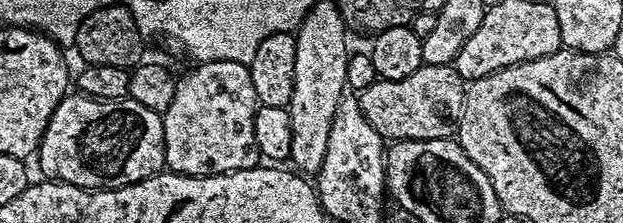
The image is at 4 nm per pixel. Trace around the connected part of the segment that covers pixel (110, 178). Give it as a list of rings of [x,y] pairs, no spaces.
[[[68,93],[53,109],[49,125],[39,142],[37,160],[46,178],[51,181],[68,183],[74,187],[83,187],[86,191],[128,187],[137,181],[160,174],[164,170],[167,158],[163,144],[163,117],[153,109],[145,109],[130,97],[126,99],[92,99],[82,93]]]

